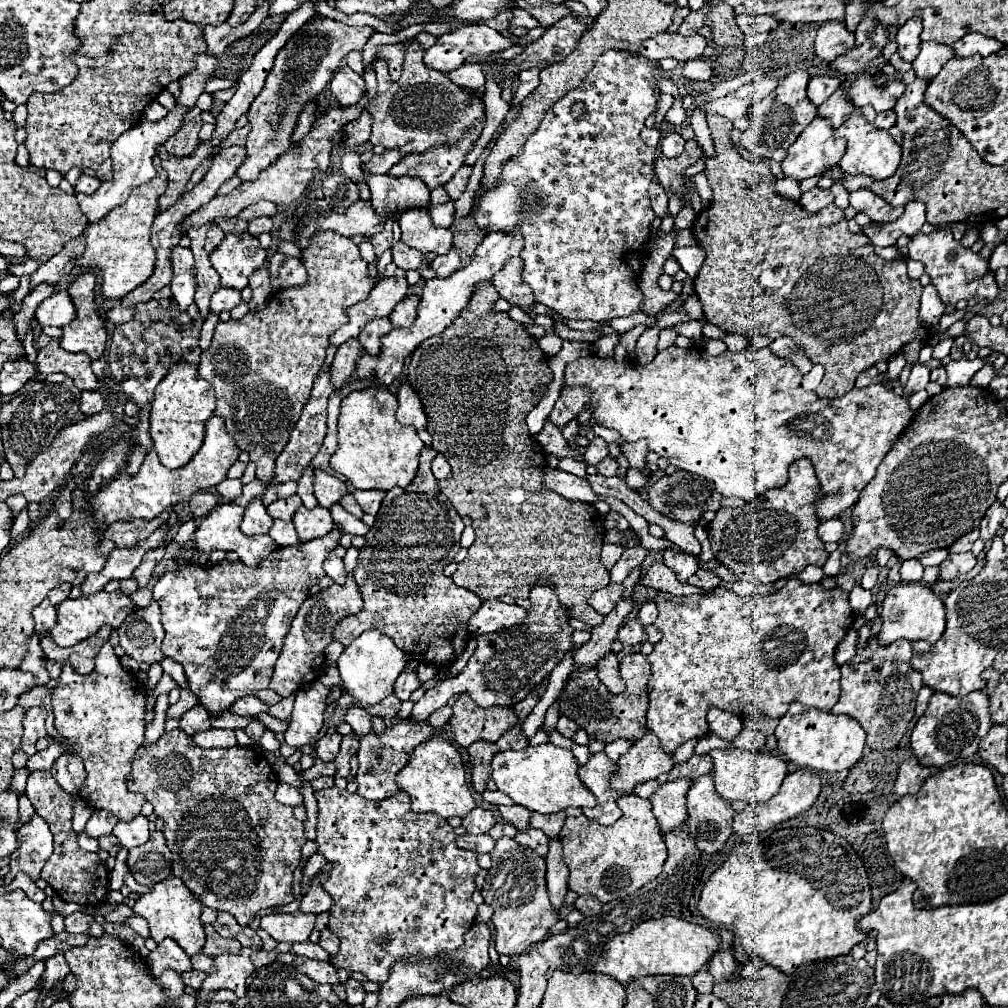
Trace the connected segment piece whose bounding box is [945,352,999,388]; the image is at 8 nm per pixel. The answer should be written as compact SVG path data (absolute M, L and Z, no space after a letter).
M991 354L987 360L981 360L981 358L975 358L975 360L969 360L969 358L961 358L959 362L951 362L945 366L947 370L947 388L955 388L955 386L967 386L971 382L971 378L975 376L977 370L983 368L985 362L993 362L999 354Z

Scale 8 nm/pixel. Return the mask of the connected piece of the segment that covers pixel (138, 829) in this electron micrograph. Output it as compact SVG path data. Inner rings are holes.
M139 814L131 822L117 822L113 834L117 836L119 844L127 850L133 846L141 846L149 838L149 820L143 814Z

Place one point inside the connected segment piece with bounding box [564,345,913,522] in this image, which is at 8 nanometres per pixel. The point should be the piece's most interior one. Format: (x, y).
(740, 419)

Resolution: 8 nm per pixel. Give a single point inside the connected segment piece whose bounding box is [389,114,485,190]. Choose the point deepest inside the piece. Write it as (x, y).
(437, 166)

